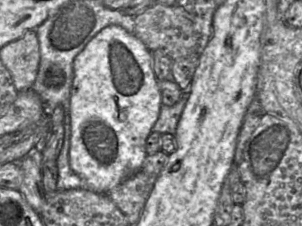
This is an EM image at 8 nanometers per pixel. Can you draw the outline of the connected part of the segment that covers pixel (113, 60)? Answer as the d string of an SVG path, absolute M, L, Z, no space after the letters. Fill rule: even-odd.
M111 25L99 31L75 57L69 100L71 142L69 165L84 181L84 186L98 194L107 194L143 165L148 155L146 140L152 132L161 108L159 80L152 69L150 50L135 34Z

